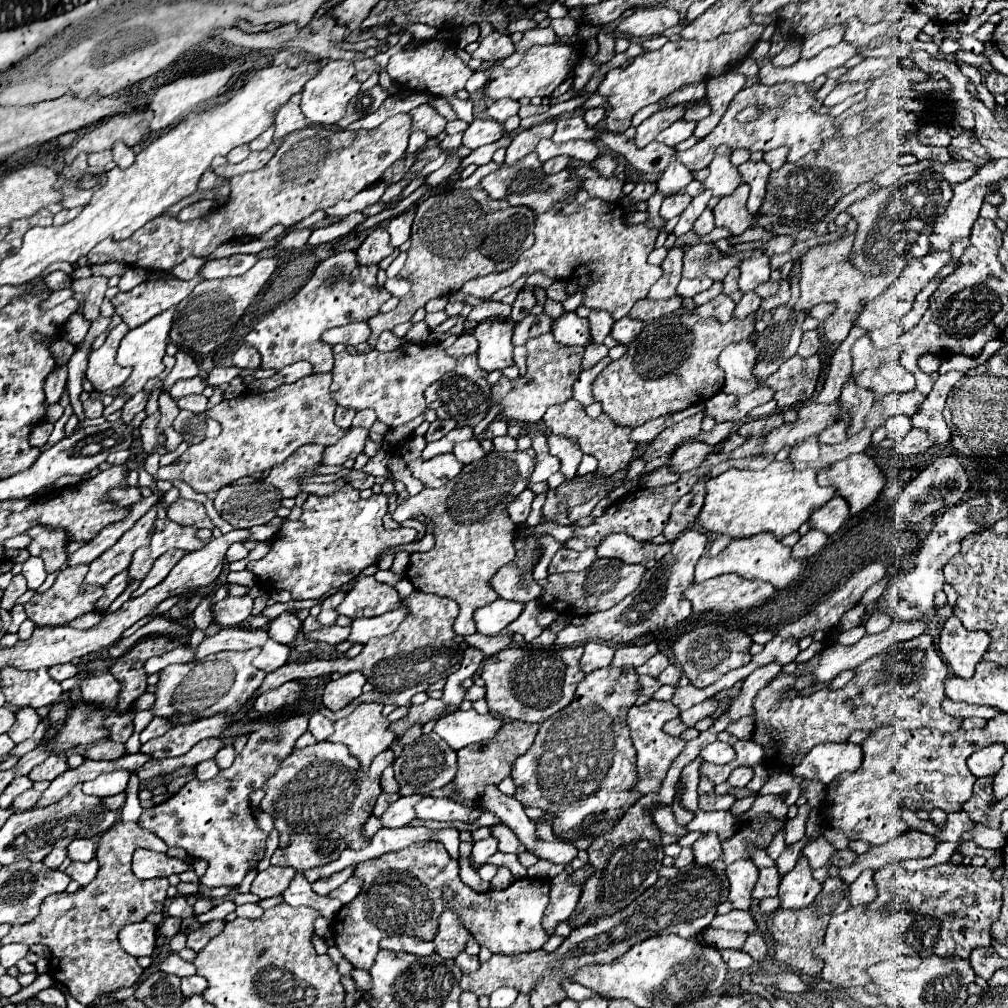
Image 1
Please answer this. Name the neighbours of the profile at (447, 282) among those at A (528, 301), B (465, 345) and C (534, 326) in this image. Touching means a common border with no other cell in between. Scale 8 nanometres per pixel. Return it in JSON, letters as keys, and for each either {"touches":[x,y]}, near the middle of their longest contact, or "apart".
{"A":"apart","B":"apart","C":"apart"}

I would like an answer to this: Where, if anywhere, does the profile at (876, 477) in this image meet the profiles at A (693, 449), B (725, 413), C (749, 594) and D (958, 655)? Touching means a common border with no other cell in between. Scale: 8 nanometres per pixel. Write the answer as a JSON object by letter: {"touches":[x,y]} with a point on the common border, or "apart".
{"A":"apart","B":"apart","C":"apart","D":"apart"}

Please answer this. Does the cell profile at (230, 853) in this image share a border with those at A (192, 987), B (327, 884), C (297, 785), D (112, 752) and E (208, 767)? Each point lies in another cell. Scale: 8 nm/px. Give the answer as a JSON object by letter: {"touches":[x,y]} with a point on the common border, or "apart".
{"A":"apart","B":"apart","C":{"touches":[278,766]},"D":"apart","E":{"touches":[208,779]}}

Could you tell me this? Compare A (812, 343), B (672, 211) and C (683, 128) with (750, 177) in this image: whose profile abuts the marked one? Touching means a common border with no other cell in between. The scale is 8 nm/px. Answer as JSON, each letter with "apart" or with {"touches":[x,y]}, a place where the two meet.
{"A":"apart","B":"apart","C":"apart"}

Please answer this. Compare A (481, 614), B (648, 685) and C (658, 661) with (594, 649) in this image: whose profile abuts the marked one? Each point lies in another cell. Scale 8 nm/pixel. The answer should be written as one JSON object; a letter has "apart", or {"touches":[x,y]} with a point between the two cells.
{"A":"apart","B":"apart","C":"apart"}

